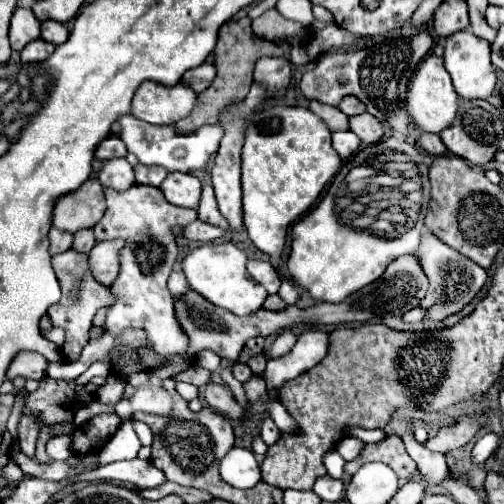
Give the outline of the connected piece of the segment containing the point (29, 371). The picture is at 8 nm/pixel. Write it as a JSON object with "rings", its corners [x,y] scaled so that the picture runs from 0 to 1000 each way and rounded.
{"rings":[[[40,696],[20,728],[16,728],[16,740],[12,740],[12,752],[24,756],[28,748],[52,748],[52,752],[87,752],[87,740],[91,740],[91,724],[95,716],[79,704],[79,700],[67,700],[67,696]]]}

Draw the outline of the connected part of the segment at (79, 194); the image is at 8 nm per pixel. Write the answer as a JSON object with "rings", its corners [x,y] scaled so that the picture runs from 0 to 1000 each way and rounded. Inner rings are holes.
{"rings":[[[175,355],[155,379],[119,391],[107,407],[107,450],[151,462],[187,450],[210,419],[206,375],[194,355]]]}

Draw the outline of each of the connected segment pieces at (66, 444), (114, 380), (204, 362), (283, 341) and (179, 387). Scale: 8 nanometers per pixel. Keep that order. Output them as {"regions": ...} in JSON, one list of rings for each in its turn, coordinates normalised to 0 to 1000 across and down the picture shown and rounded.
{"regions":[[[[115,863],[103,867],[91,883],[91,895],[99,911],[107,915],[131,915],[139,907],[139,863]]],[[[214,744],[210,760],[194,772],[194,796],[198,800],[234,800],[242,776],[246,776],[246,756],[226,744]]],[[[405,696],[389,708],[389,720],[409,728],[413,736],[429,736],[437,728],[437,708],[425,700],[425,696]]],[[[563,657],[560,665],[552,665],[552,673],[540,681],[540,692],[528,700],[532,712],[548,712],[548,708],[560,708],[567,704],[587,681],[587,665],[579,657]]],[[[349,760],[349,776],[369,792],[369,796],[381,796],[381,792],[389,792],[393,788],[393,768],[385,768],[385,764],[377,764],[377,760]]]]}

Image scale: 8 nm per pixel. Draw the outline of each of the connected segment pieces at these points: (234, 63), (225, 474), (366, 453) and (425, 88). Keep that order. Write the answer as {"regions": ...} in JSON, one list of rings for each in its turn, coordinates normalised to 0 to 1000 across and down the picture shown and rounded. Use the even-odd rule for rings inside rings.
{"regions":[[[[472,38],[472,42],[452,42],[440,50],[437,58],[437,69],[433,69],[433,89],[425,97],[429,105],[429,117],[425,117],[425,129],[433,137],[429,145],[429,157],[421,161],[421,169],[401,181],[393,188],[393,200],[389,200],[389,212],[381,216],[381,224],[353,240],[349,244],[349,256],[357,264],[381,264],[389,256],[397,256],[401,248],[421,248],[433,240],[433,228],[437,220],[456,204],[456,200],[480,200],[488,188],[492,188],[492,177],[500,169],[500,141],[504,141],[504,125],[524,113],[524,109],[536,109],[536,113],[556,113],[563,109],[560,93],[540,85],[540,81],[528,81],[528,77],[516,77],[500,65],[496,58],[496,38]]],[[[460,887],[437,911],[437,942],[452,962],[468,970],[496,970],[516,954],[516,927],[496,891]]],[[[770,859],[766,871],[750,879],[722,879],[714,903],[702,915],[687,919],[683,935],[690,942],[702,942],[730,915],[758,915],[774,923],[794,950],[806,950],[825,935],[825,919],[813,911],[813,903],[802,891],[798,871],[786,859]]],[[[849,109],[841,113],[837,129],[825,137],[813,169],[810,169],[810,192],[806,192],[806,216],[813,236],[849,264],[873,264],[881,260],[889,248],[897,248],[901,232],[905,232],[905,216],[909,216],[909,188],[897,173],[893,149],[881,137],[881,125],[873,113],[865,109]]]]}

